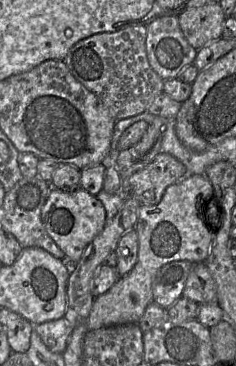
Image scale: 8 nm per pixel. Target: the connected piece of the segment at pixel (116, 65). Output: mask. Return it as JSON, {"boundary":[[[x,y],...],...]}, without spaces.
{"boundary":[[[137,24],[115,32],[101,32],[78,41],[63,59],[74,77],[85,87],[96,93],[119,120],[147,111],[148,106],[163,93],[164,79],[151,67],[147,52],[147,24]]]}

